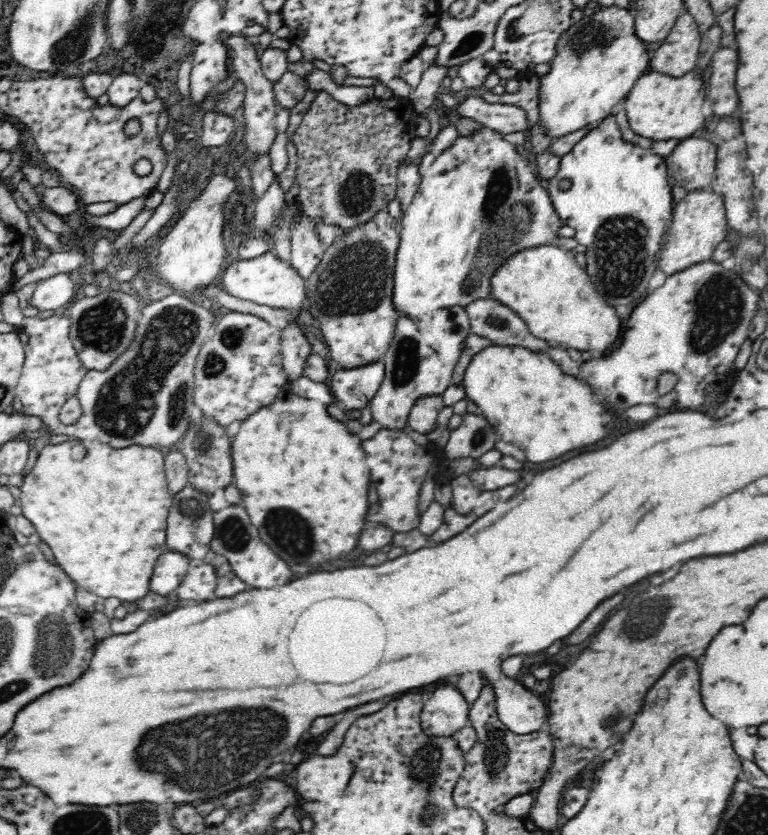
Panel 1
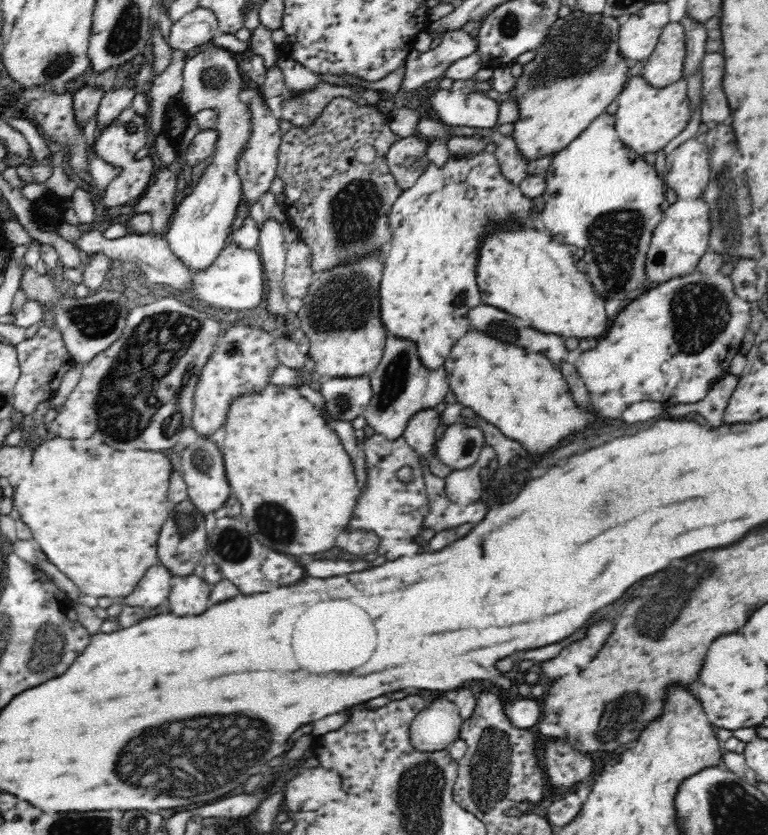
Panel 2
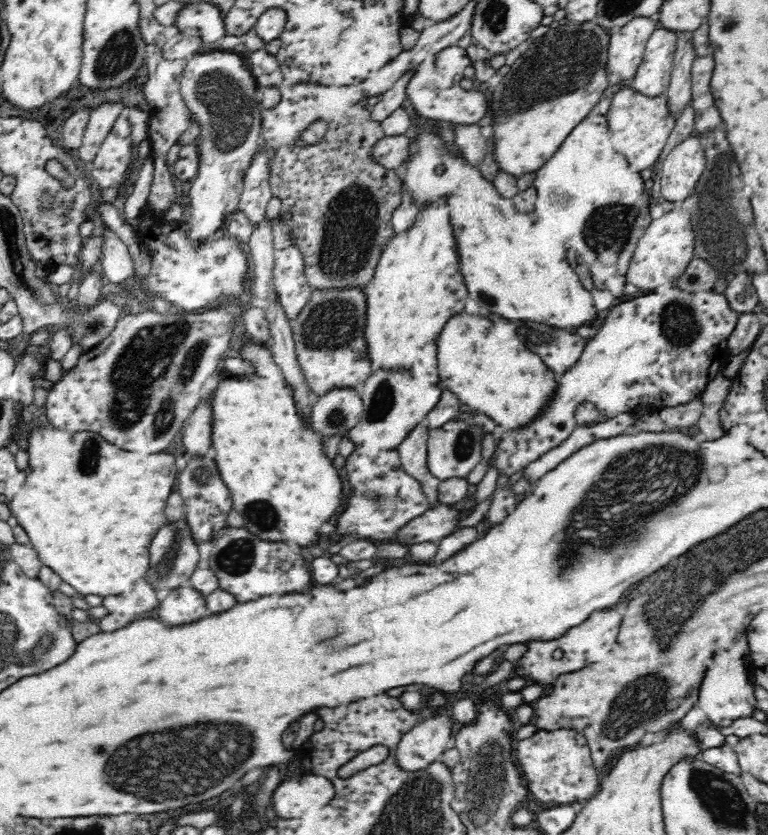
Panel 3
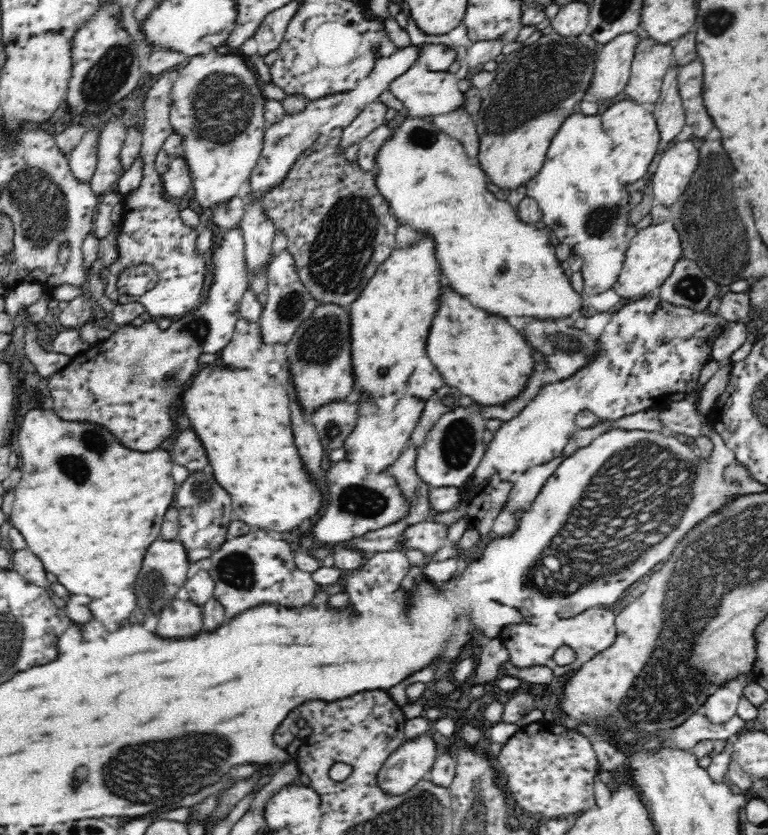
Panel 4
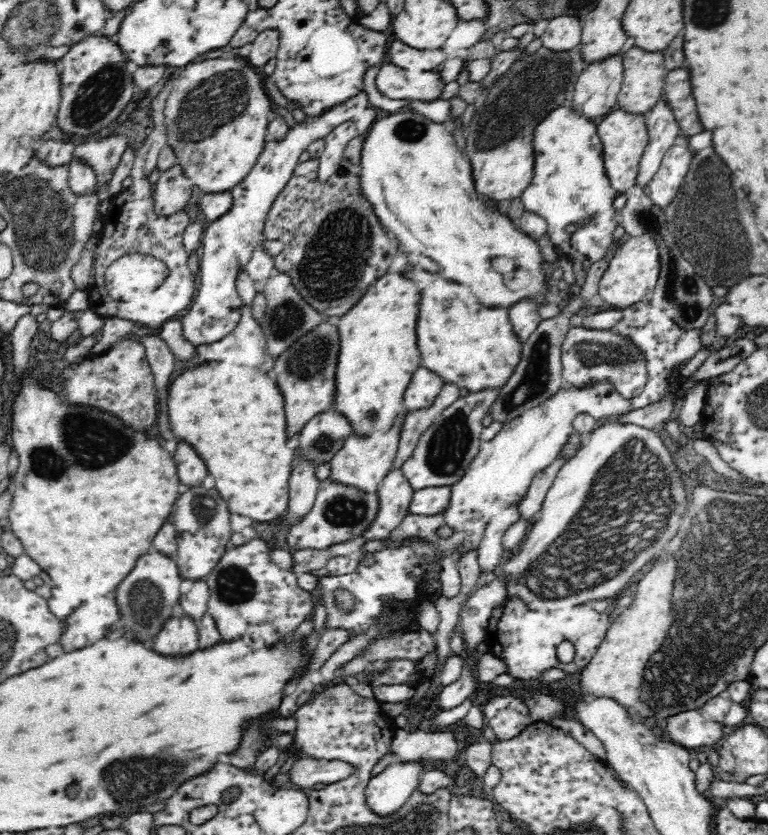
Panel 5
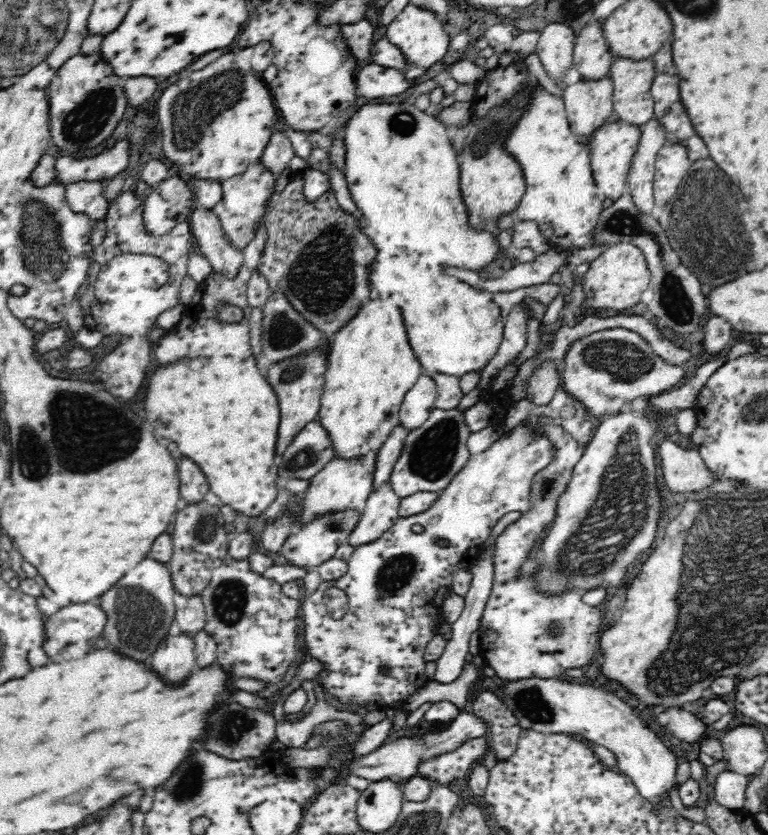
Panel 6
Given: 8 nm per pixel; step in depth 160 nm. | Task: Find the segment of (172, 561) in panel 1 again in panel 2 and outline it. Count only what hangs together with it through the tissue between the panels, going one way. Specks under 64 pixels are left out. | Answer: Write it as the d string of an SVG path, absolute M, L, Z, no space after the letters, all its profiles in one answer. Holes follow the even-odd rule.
M164 566L148 568L146 576L138 582L132 594L124 598L124 604L146 610L166 602L170 592L170 571Z

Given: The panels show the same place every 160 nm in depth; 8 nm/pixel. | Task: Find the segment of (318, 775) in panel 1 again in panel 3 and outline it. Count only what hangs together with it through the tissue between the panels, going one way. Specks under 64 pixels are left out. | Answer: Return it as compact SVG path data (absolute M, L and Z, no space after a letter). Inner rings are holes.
M304 774L300 780L284 779L272 794L271 805L278 818L292 818L298 802L328 804L334 798L334 785L328 779Z

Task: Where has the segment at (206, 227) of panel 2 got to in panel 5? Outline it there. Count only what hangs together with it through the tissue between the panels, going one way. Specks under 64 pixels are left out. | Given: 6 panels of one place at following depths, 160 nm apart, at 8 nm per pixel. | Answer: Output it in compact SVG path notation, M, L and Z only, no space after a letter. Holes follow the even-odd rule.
M216 58L188 64L172 82L164 106L167 145L171 148L186 177L205 193L218 193L234 188L256 165L266 146L267 126L275 107L264 85L265 80L244 59Z

